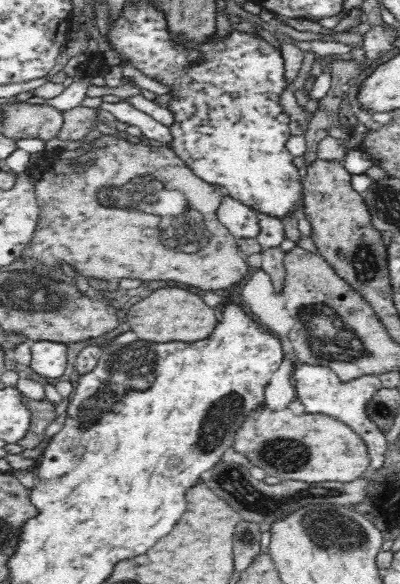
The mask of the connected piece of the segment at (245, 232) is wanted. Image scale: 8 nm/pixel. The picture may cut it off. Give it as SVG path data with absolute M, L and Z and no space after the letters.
M227 195L218 207L217 217L236 236L251 236L257 232L258 220L255 211Z

